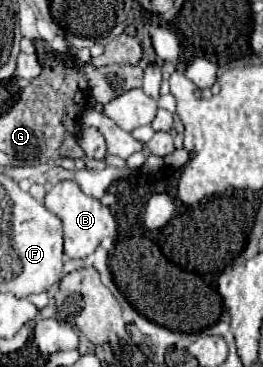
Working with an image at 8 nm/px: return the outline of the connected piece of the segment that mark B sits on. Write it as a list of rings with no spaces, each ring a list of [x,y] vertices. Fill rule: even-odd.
[[[65,180],[55,184],[47,196],[45,196],[45,208],[53,212],[65,226],[65,254],[69,258],[85,258],[95,252],[95,248],[101,244],[103,238],[117,237],[117,222],[107,206],[103,206],[99,200],[85,196],[77,182]]]

